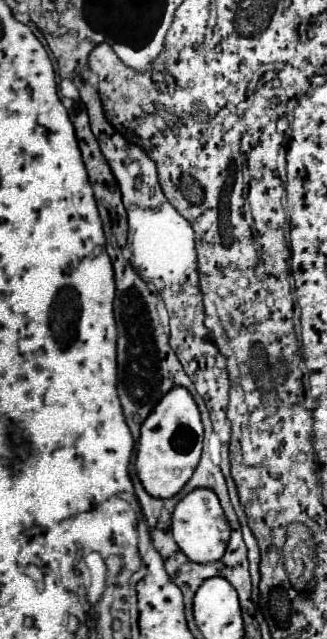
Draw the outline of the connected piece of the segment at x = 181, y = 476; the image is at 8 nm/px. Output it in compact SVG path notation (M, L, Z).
M172 388L142 424L136 446L136 473L154 498L172 498L194 474L202 454L202 422L198 406L186 388Z

